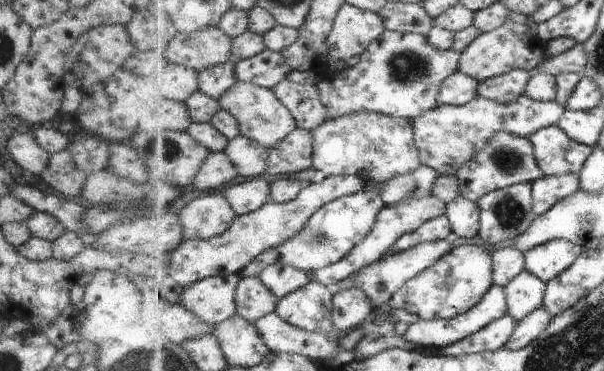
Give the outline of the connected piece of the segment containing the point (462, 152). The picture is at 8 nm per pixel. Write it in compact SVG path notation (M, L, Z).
M478 96L463 106L440 105L413 121L415 141L424 165L433 167L440 176L458 175L459 170L487 149L495 135L509 131L519 137L531 138L544 128L558 125L567 111L557 100L543 102L522 96L511 103L500 103Z

